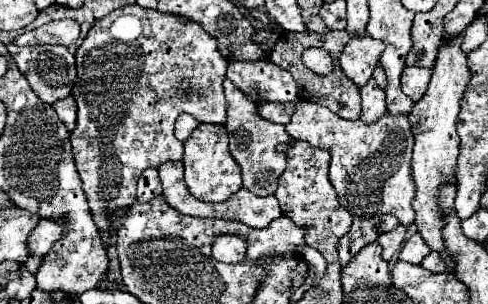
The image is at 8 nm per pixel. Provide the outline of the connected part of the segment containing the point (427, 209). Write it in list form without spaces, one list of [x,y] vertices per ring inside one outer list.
[[[462,35],[452,37],[452,41],[444,39],[438,47],[438,57],[436,65],[432,69],[432,79],[428,85],[426,95],[414,105],[408,121],[412,125],[412,135],[414,135],[414,155],[412,155],[412,179],[416,183],[416,197],[412,201],[412,207],[416,211],[416,227],[426,245],[432,251],[438,251],[442,261],[446,263],[446,271],[454,273],[456,271],[456,261],[448,253],[442,237],[444,229],[444,213],[438,205],[438,191],[442,185],[454,181],[456,183],[456,167],[458,167],[458,157],[460,157],[460,137],[456,133],[456,121],[460,113],[460,101],[464,97],[464,91],[470,83],[470,71],[466,63],[466,55],[460,49],[462,45]]]

